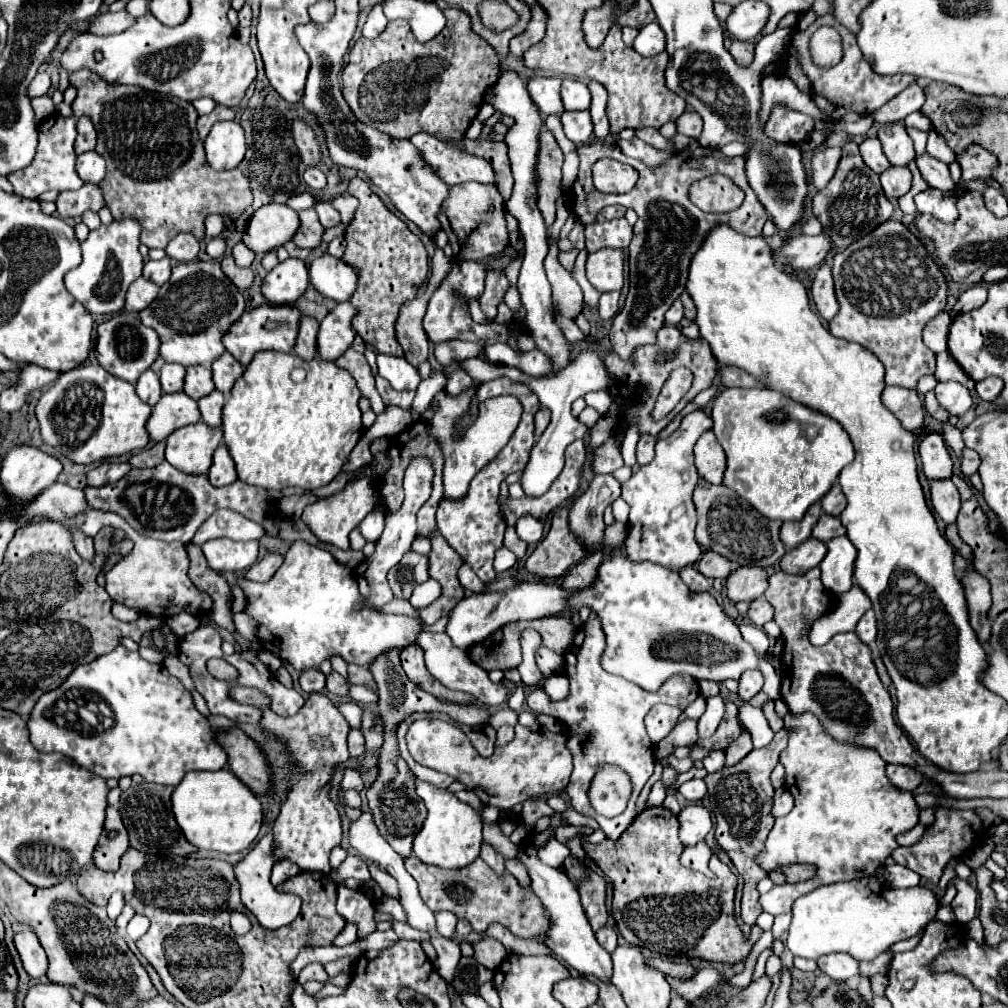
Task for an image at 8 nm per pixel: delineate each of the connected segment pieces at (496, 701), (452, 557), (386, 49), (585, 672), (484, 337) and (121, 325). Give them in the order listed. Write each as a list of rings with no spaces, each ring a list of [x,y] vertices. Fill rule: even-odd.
[[[421,632],[421,636],[417,638],[417,644],[425,650],[427,670],[441,684],[445,684],[449,690],[467,692],[467,694],[475,696],[475,700],[481,706],[501,706],[507,700],[507,686],[503,682],[501,684],[493,684],[489,680],[487,672],[469,660],[469,656],[467,656],[465,650],[459,650],[459,648],[453,646],[453,642],[449,640],[447,634],[427,634],[427,632]]]
[[[435,532],[431,536],[431,552],[429,552],[429,576],[437,580],[443,588],[443,594],[439,600],[435,600],[431,606],[451,606],[451,600],[461,600],[465,596],[465,590],[461,588],[457,580],[457,570],[463,564],[461,556],[445,544],[445,538]]]
[[[447,8],[445,10],[445,18],[447,18],[447,26],[443,30],[453,30],[451,34],[441,32],[439,36],[435,36],[433,40],[421,44],[415,40],[415,36],[409,30],[409,24],[405,20],[391,20],[387,24],[387,28],[381,32],[381,36],[367,40],[367,38],[359,38],[351,52],[349,52],[349,62],[343,68],[343,96],[349,104],[349,108],[353,110],[353,114],[389,134],[389,136],[397,136],[397,138],[411,138],[417,132],[427,132],[447,144],[455,144],[461,150],[469,150],[469,154],[485,158],[495,172],[495,186],[501,192],[503,200],[507,202],[511,198],[513,192],[513,174],[511,174],[511,160],[507,156],[507,144],[503,140],[467,140],[465,138],[465,130],[469,128],[471,120],[477,116],[481,104],[483,104],[483,94],[485,88],[493,86],[497,82],[497,76],[501,74],[501,62],[499,56],[493,52],[493,48],[489,48],[489,44],[485,44],[485,40],[481,40],[479,36],[475,36],[471,32],[471,22],[469,16],[463,10],[457,8]]]
[[[589,616],[589,620],[583,624],[583,628],[577,630],[573,648],[569,648],[565,656],[565,672],[571,682],[571,692],[567,700],[553,702],[541,686],[537,686],[529,696],[527,696],[527,706],[535,714],[551,714],[563,724],[569,724],[569,730],[575,736],[585,736],[585,742],[581,742],[581,756],[573,756],[573,774],[571,782],[567,786],[567,796],[571,800],[571,806],[587,816],[593,816],[601,830],[607,834],[607,838],[617,840],[621,832],[627,830],[627,826],[635,818],[635,800],[639,792],[643,790],[645,782],[653,774],[653,746],[647,736],[643,718],[655,704],[671,704],[681,710],[685,710],[699,694],[697,694],[697,680],[691,676],[673,676],[669,678],[657,692],[645,692],[643,688],[637,688],[635,684],[629,684],[627,680],[621,680],[619,676],[607,674],[601,664],[601,652],[605,646],[605,634],[601,632],[601,622],[595,616]],[[610,763],[619,766],[629,776],[631,776],[631,800],[627,806],[627,812],[621,812],[615,818],[605,818],[597,816],[595,810],[591,808],[587,790],[596,774],[598,766]]]
[[[455,262],[453,268],[447,272],[447,276],[443,278],[441,286],[433,292],[429,304],[427,304],[427,314],[423,320],[423,328],[429,336],[431,342],[445,342],[445,340],[471,340],[477,344],[493,344],[493,342],[507,342],[509,338],[509,330],[503,324],[491,324],[491,326],[483,326],[473,322],[471,312],[467,308],[469,300],[477,300],[483,292],[483,282],[485,282],[485,272],[487,268],[491,268],[489,264],[479,264],[479,262]]]
[[[119,312],[117,316],[111,316],[109,320],[101,322],[97,326],[97,342],[95,352],[101,368],[105,368],[109,374],[135,384],[137,378],[157,360],[159,356],[159,336],[151,328],[143,326],[141,320],[137,320],[137,314]]]

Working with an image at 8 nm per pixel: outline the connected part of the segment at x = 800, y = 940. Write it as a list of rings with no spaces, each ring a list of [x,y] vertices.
[[[859,878],[819,886],[793,904],[787,950],[793,956],[817,960],[823,954],[845,952],[855,960],[873,960],[899,940],[921,932],[937,912],[937,898],[931,890],[915,886],[895,890],[881,886],[875,878]]]

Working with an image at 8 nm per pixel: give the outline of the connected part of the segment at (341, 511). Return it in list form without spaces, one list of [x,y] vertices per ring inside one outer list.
[[[361,478],[349,486],[345,486],[345,490],[341,490],[339,494],[333,494],[325,500],[317,500],[313,504],[309,504],[303,510],[303,522],[311,528],[311,532],[323,540],[323,542],[331,542],[341,550],[349,548],[349,532],[375,508],[375,504],[379,502],[379,496],[375,492],[375,488],[371,486],[369,478]]]

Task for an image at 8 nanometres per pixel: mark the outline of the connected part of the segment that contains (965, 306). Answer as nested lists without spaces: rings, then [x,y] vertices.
[[[983,284],[973,286],[973,288],[965,290],[965,292],[957,298],[957,302],[955,302],[955,306],[953,306],[951,312],[953,312],[953,314],[955,314],[955,312],[961,314],[961,312],[967,312],[967,310],[975,310],[975,308],[981,306],[985,300],[987,300],[987,288],[985,288]]]

